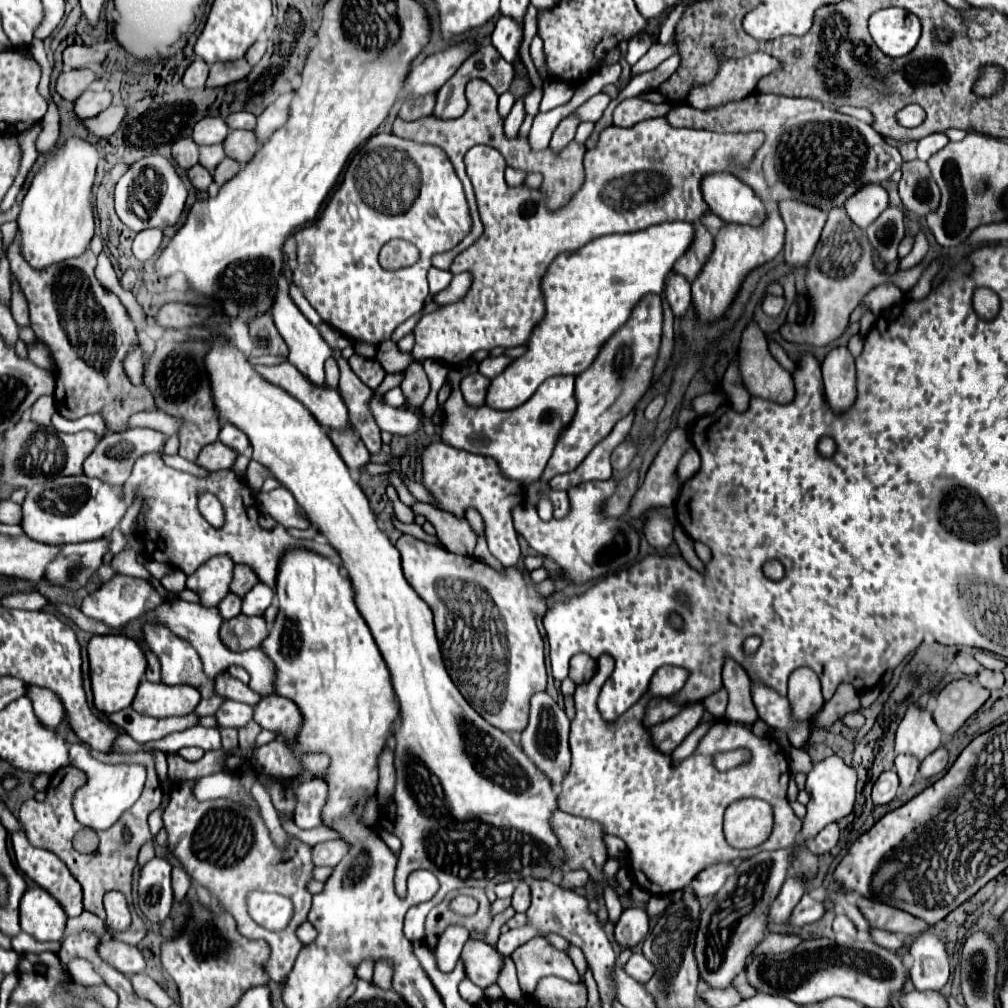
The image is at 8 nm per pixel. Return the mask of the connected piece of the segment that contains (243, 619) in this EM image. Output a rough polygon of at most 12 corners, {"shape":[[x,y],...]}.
{"shape":[[236,616],[220,628],[236,652],[258,648],[268,636],[262,616]]}

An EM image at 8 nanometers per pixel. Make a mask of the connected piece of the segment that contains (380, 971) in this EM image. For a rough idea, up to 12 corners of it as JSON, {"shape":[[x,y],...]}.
{"shape":[[382,958],[376,962],[372,981],[383,990],[390,989],[394,966]]}

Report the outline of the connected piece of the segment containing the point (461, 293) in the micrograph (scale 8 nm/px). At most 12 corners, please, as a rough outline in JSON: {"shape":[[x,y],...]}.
{"shape":[[470,272],[456,274],[446,290],[434,296],[438,304],[452,304],[472,286]]}

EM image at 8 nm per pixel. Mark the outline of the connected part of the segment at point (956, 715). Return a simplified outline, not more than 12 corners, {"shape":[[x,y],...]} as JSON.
{"shape":[[952,680],[936,698],[932,718],[944,734],[988,700],[972,680]]}

